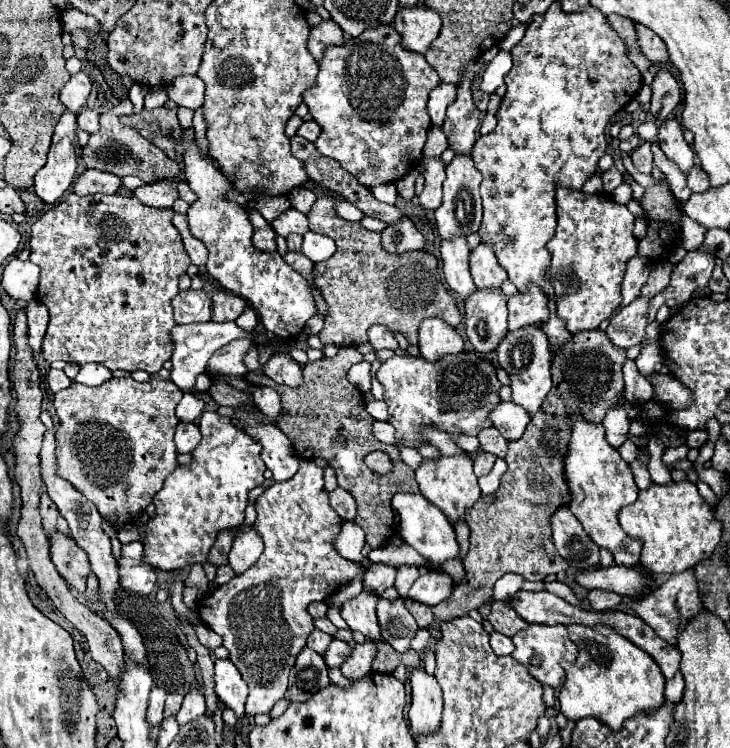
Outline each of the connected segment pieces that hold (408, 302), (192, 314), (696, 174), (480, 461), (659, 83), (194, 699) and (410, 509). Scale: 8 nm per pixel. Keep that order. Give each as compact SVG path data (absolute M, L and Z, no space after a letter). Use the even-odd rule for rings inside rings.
M318 198L308 212L308 220L312 232L322 232L336 242L336 252L328 260L314 264L314 284L328 302L328 316L320 332L322 344L362 344L368 340L366 332L372 324L384 324L394 332L406 334L408 342L418 344L416 328L428 316L440 316L454 328L460 324L462 318L456 300L440 280L436 256L424 250L404 254L386 252L380 232L370 232L360 222L342 220L334 212L330 198Z
M180 290L172 300L174 320L178 324L190 322L208 322L212 316L212 300L202 290Z
M696 164L692 170L688 170L688 188L692 192L704 192L710 188L710 182L708 182L708 174Z
M478 452L478 454L474 456L474 474L476 474L478 478L480 478L480 476L486 476L486 474L492 470L494 462L496 462L496 458L494 458L492 454L488 454L488 452Z
M658 70L652 82L650 114L658 120L666 120L680 102L680 84L668 70Z
M192 688L186 696L184 696L184 702L182 702L182 708L180 712L176 714L176 720L180 726L184 726L186 722L194 720L196 716L202 716L206 712L206 702L204 702L204 696L198 688Z
M400 492L392 498L392 510L398 518L398 532L402 534L404 542L410 544L414 550L418 550L422 556L432 560L432 564L442 564L450 558L456 558L460 548L456 542L456 532L448 518L436 508L432 502L428 502L420 492Z

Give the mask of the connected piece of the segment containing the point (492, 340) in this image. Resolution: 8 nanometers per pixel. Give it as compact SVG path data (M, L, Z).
M482 288L472 292L464 302L464 314L466 336L472 346L482 354L496 350L496 346L508 332L504 292L500 288Z

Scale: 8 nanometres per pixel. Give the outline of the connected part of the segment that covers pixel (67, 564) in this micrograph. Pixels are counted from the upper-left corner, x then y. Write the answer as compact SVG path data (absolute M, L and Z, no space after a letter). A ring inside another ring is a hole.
M54 532L50 536L50 556L52 562L58 570L58 574L80 594L84 596L86 592L86 580L90 576L90 562L76 548L76 542L72 538L62 536L60 532Z

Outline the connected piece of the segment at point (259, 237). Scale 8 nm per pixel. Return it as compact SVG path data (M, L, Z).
M248 210L248 220L254 226L254 234L252 234L252 244L258 250L264 252L276 252L276 232L272 232L272 226L262 218L262 214L258 210Z

